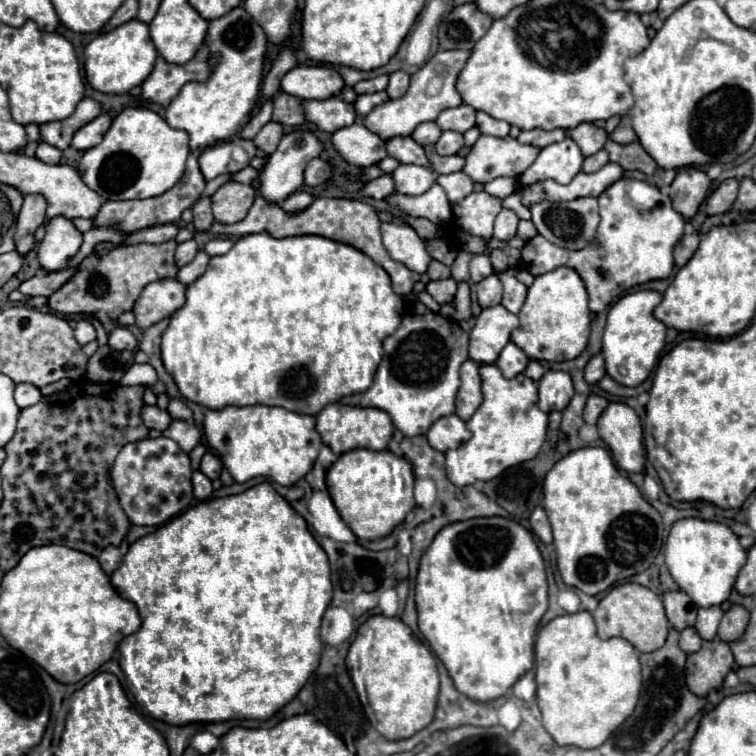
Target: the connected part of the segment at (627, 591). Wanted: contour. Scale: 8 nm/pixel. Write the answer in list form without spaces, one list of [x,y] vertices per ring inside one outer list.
[[[624,582],[614,586],[598,604],[598,608],[592,612],[594,622],[598,620],[598,636],[602,640],[608,640],[612,636],[620,636],[628,640],[636,650],[640,652],[654,652],[658,650],[668,636],[668,620],[664,614],[664,606],[658,594],[654,594],[650,588],[644,588],[634,582]]]

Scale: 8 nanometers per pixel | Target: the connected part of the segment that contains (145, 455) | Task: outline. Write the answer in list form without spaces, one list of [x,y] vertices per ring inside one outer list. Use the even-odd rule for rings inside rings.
[[[166,436],[126,444],[116,456],[110,478],[122,510],[130,522],[138,526],[160,526],[180,514],[192,502],[190,458],[174,440]]]

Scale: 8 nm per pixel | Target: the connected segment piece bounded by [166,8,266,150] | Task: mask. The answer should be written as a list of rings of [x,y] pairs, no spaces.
[[[234,8],[226,16],[212,20],[208,28],[208,46],[220,52],[220,62],[214,66],[208,82],[188,82],[166,108],[166,122],[172,128],[184,130],[190,136],[190,150],[210,148],[216,142],[226,142],[244,128],[260,98],[262,64],[266,52],[266,34],[244,8]]]

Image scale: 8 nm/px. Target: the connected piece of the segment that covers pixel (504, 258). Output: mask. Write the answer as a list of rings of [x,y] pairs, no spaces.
[[[492,250],[490,260],[492,260],[492,266],[496,272],[504,272],[508,268],[508,254],[504,250]]]

